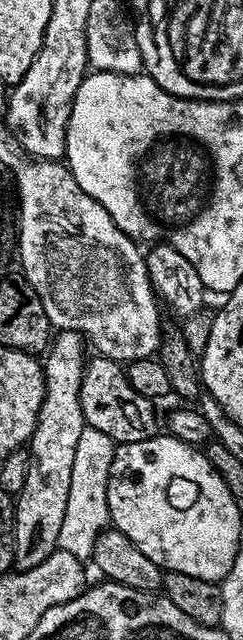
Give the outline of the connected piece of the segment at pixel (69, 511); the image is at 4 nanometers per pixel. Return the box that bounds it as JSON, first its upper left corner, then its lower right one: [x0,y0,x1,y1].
[58,425,115,559]

